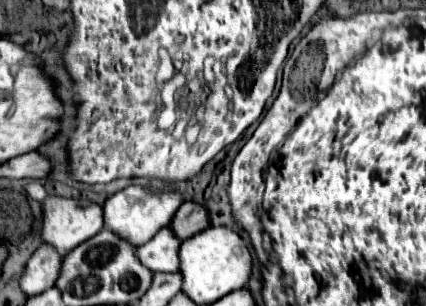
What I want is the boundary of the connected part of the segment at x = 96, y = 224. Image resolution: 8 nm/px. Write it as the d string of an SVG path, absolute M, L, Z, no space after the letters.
M32 180L24 186L26 194L34 200L40 200L44 204L44 228L42 228L42 242L50 242L60 250L64 256L72 252L78 244L84 240L96 236L104 228L104 210L100 204L92 200L74 200L74 198L58 198L58 196L48 196L44 186L38 180Z

